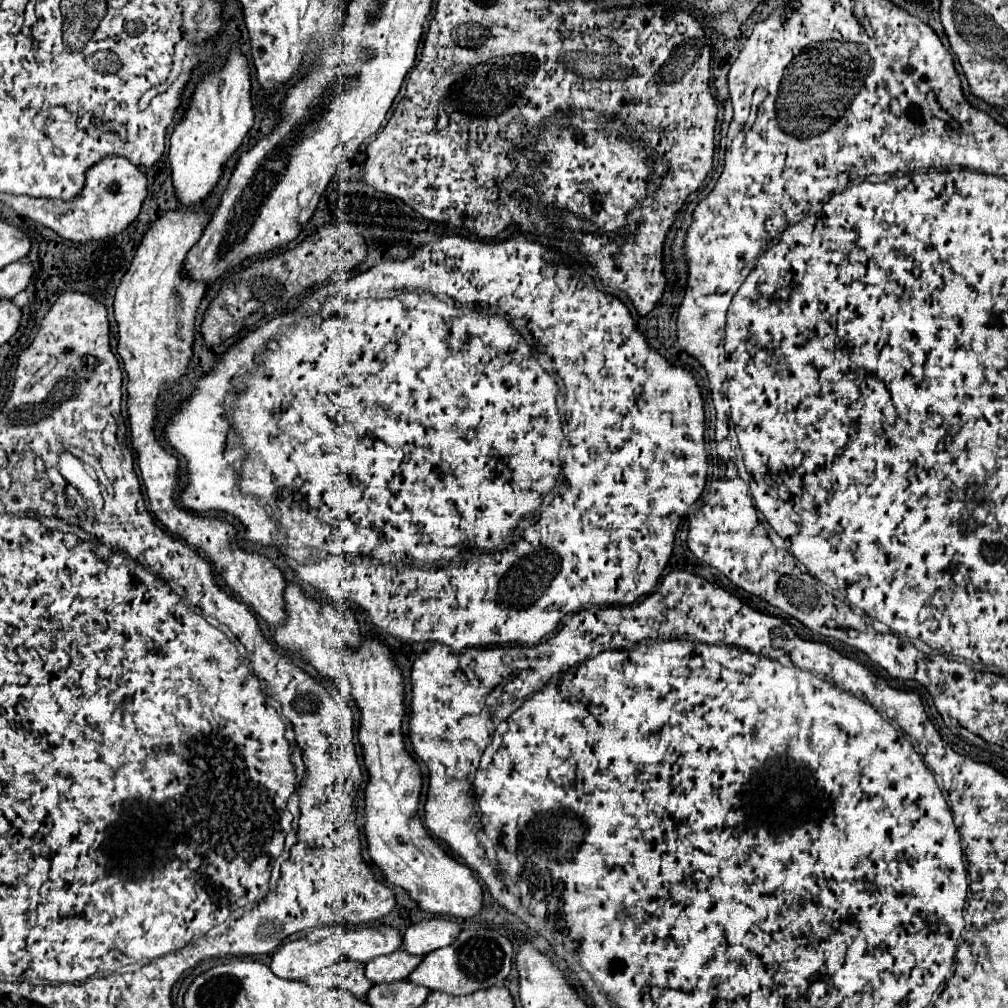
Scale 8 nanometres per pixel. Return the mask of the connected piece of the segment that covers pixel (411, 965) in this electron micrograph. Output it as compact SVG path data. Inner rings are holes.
M397 950L391 956L379 956L371 962L367 962L365 964L365 976L373 984L405 980L421 964L421 960L423 960L421 956L411 956L407 952Z

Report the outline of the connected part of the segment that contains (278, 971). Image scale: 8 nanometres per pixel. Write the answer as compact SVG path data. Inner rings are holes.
M305 938L279 946L271 958L271 972L287 980L303 980L323 966L329 966L329 960L321 946Z

